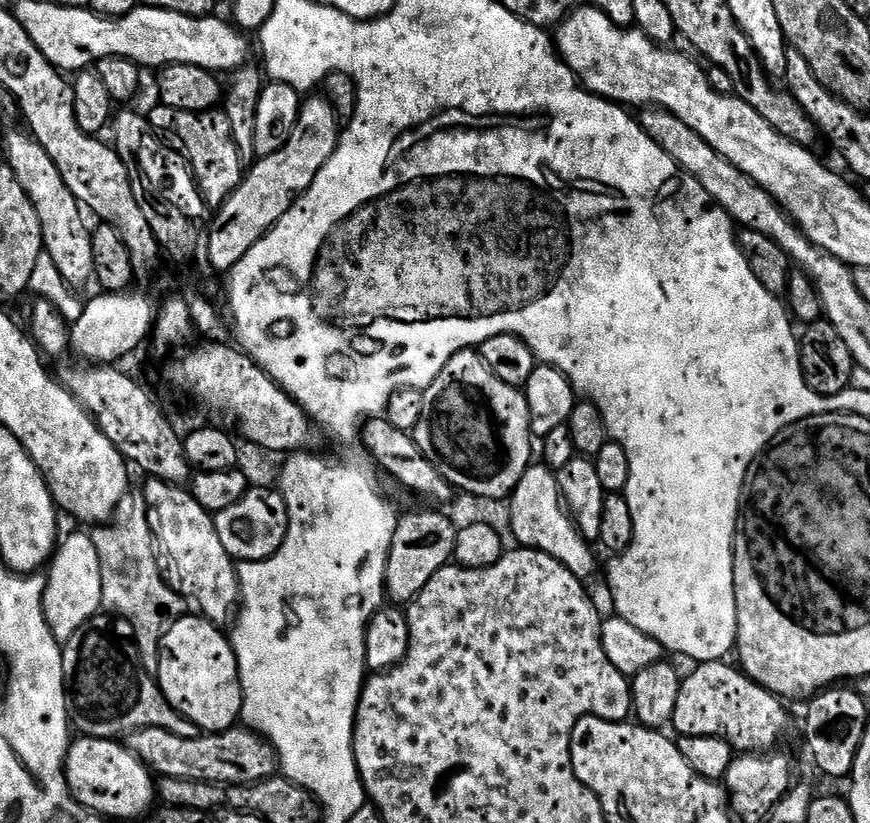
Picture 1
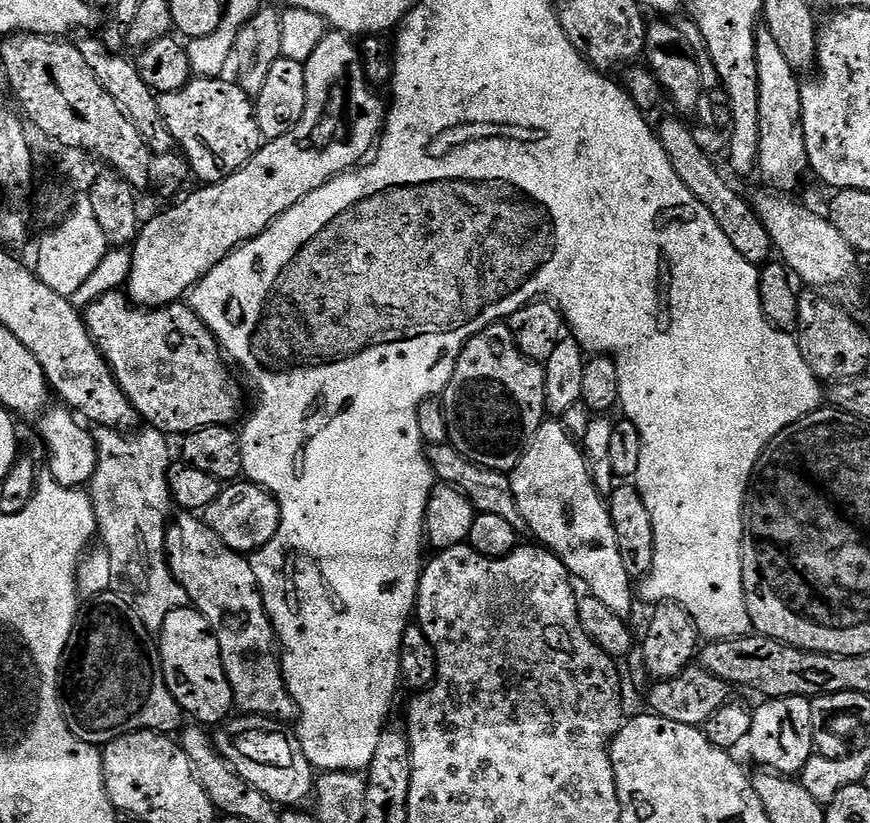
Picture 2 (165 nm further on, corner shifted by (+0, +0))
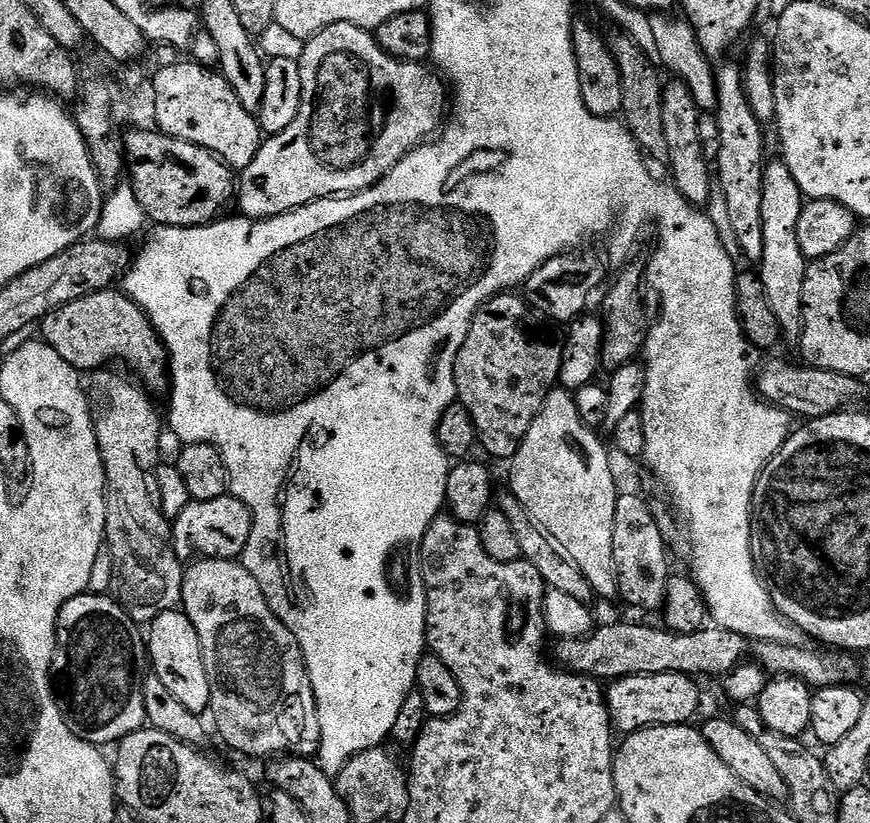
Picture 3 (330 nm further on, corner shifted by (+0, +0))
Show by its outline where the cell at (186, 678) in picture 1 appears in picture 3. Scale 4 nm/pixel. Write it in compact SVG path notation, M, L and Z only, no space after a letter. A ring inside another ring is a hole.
M182 610L158 614L158 618L154 618L147 629L146 643L151 671L162 678L162 683L169 688L170 694L174 694L174 698L178 698L178 702L182 702L186 710L207 713L212 702L210 678L206 678L198 630L194 630L190 618Z

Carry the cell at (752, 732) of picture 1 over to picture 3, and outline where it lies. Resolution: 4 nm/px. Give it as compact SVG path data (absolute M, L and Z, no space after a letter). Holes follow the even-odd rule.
M683 672L624 676L611 681L606 688L606 703L613 729L620 734L640 732L643 728L657 728L671 724L688 724L700 708L700 688L697 681Z

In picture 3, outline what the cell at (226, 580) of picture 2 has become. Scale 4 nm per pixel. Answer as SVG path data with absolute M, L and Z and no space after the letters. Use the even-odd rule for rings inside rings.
M193 559L184 570L180 604L194 630L198 630L206 678L210 678L210 717L225 744L236 752L258 758L281 755L310 758L317 755L321 727L318 726L316 699L304 655L294 634L290 634L274 610L270 610L270 602L266 602L266 594L262 594L262 586L258 586L254 574L250 574L239 559Z

